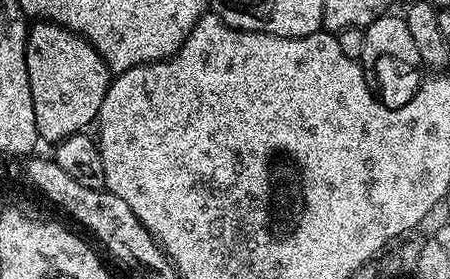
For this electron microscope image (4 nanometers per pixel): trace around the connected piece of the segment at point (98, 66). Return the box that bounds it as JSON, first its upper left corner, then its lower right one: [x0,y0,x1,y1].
[26,20,112,143]

